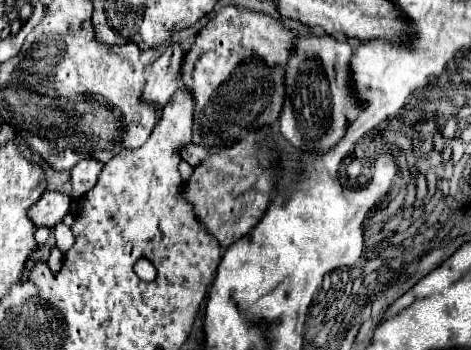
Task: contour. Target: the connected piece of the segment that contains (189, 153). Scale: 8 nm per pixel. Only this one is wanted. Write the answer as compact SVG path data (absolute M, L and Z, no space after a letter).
M187 144L187 146L181 148L181 158L183 158L185 162L189 162L191 166L201 164L201 160L203 160L205 156L207 156L207 150L205 150L203 146L199 146L199 144Z

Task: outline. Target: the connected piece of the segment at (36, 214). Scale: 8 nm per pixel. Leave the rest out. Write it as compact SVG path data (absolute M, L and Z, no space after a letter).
M45 192L37 204L33 204L27 210L29 220L33 222L35 228L53 228L57 222L63 220L63 216L69 212L71 208L71 198L67 194L61 192Z

